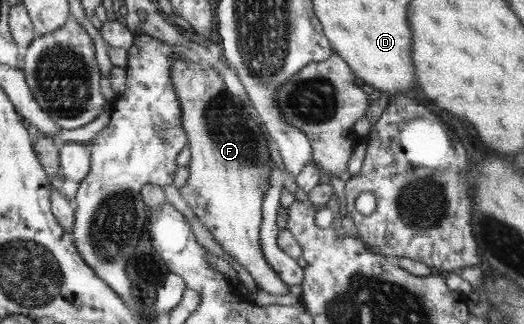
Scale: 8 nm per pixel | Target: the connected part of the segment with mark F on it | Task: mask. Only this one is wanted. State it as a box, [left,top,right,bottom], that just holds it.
[172,55,288,296]

